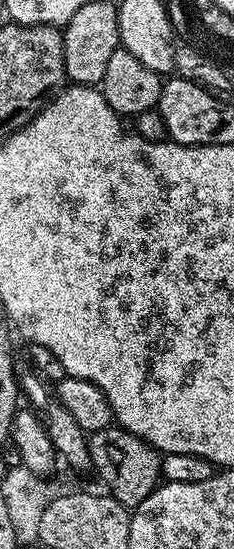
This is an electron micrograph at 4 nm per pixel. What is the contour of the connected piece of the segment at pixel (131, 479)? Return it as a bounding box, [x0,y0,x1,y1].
[88,424,162,508]

